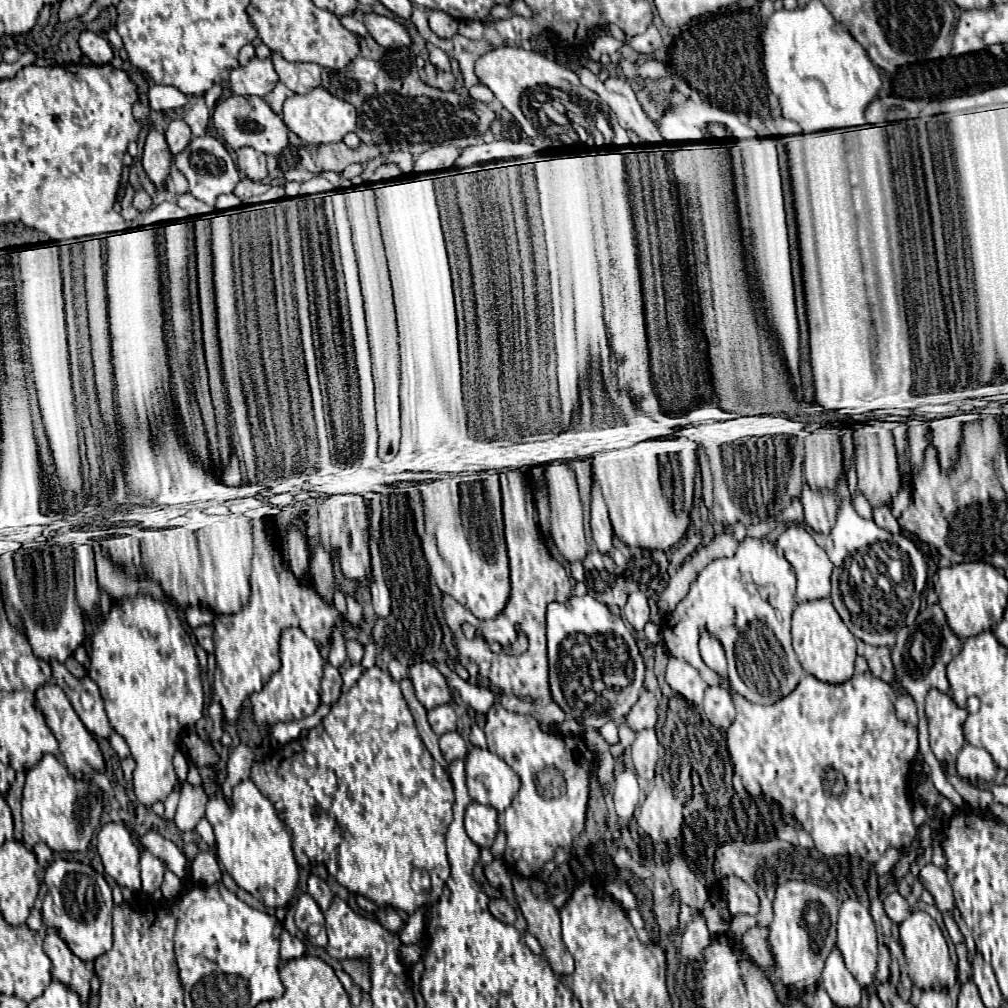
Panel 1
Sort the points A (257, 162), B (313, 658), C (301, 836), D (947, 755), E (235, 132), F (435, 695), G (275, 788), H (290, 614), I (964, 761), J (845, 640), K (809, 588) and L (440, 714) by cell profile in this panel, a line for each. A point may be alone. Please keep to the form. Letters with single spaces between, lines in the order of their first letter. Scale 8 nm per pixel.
A
B
C G
D
E
F
H
I
J
K
L

